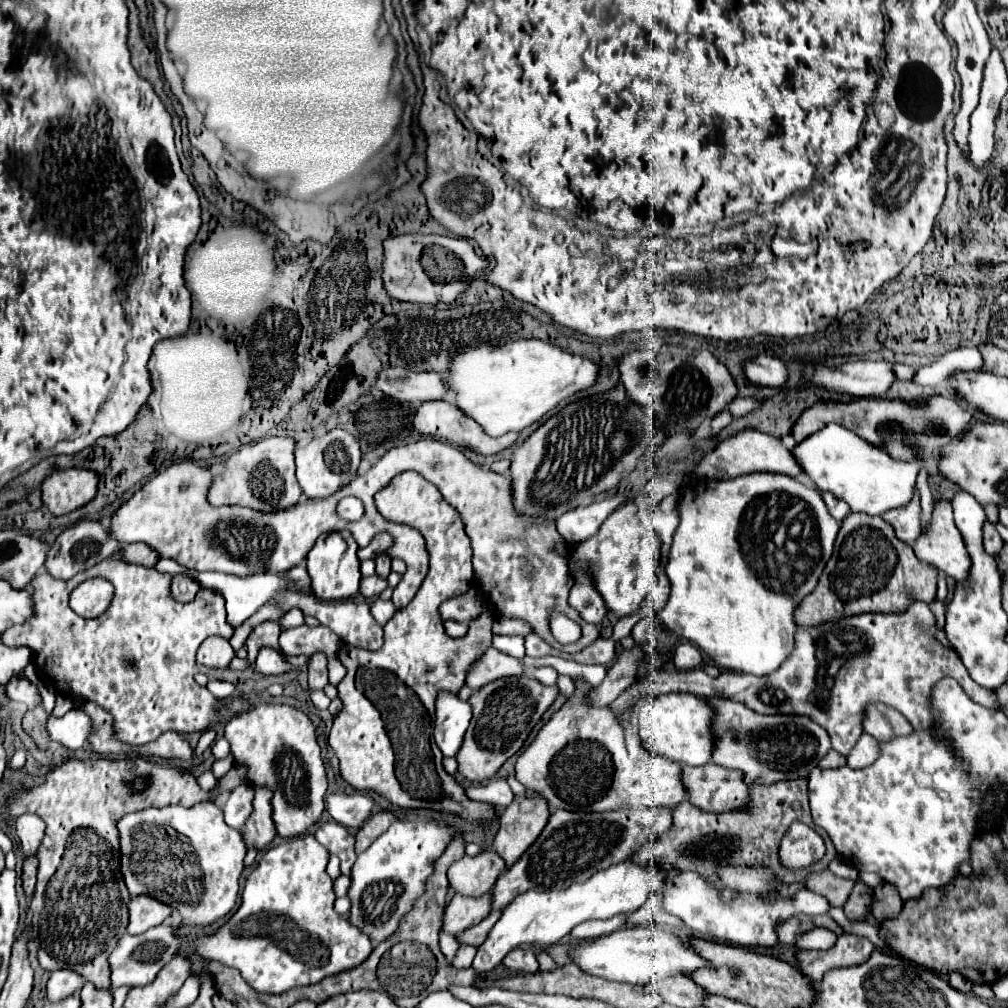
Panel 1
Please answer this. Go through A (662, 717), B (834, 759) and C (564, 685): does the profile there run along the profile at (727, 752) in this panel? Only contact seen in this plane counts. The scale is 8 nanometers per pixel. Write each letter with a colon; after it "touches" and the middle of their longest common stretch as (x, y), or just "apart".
A: touches (711, 728)
B: touches (824, 756)
C: apart

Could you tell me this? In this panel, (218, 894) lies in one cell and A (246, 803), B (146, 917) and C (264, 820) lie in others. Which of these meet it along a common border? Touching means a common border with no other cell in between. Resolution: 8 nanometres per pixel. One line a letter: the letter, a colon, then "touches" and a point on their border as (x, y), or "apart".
A: touches (227, 823)
B: touches (154, 899)
C: touches (243, 841)

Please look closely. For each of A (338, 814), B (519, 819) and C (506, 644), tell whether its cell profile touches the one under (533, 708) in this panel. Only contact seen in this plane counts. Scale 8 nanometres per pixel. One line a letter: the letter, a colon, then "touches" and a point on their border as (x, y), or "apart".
A: apart
B: apart
C: apart

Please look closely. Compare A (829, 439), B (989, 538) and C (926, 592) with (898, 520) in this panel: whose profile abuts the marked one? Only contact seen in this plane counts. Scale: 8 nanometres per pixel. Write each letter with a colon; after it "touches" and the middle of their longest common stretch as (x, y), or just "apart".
A: touches (900, 506)
B: apart
C: touches (894, 531)

